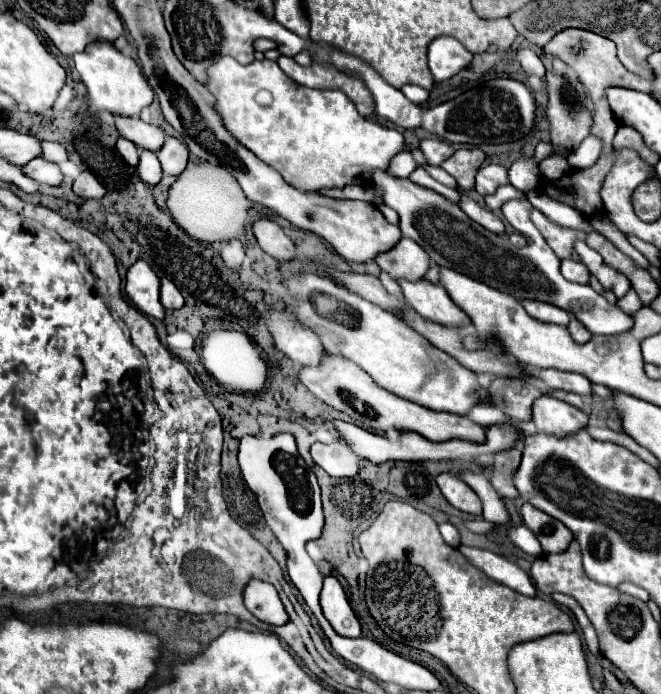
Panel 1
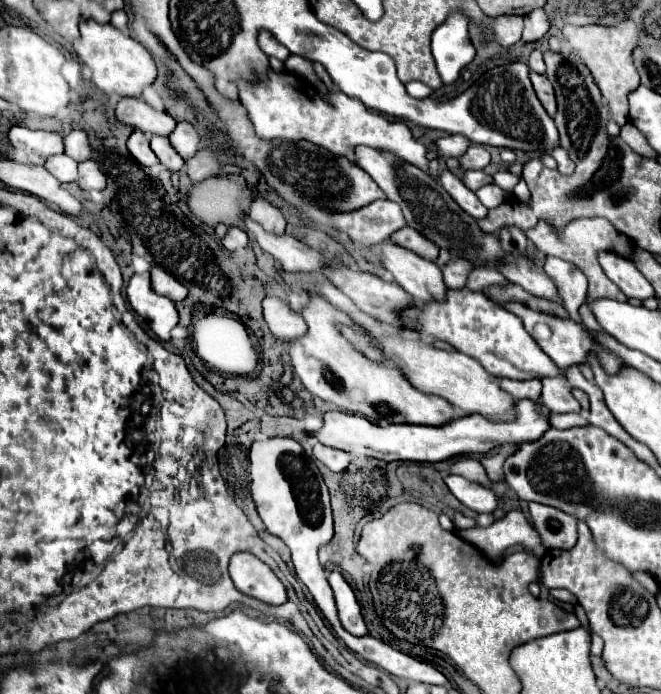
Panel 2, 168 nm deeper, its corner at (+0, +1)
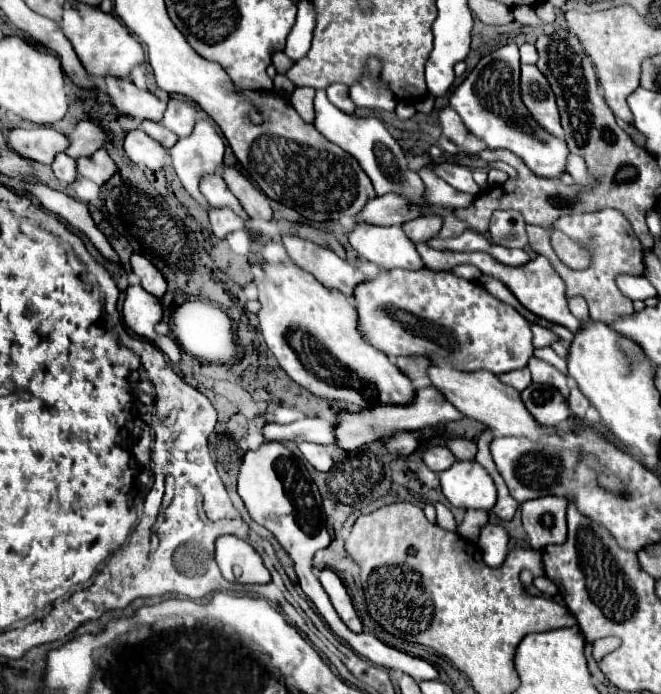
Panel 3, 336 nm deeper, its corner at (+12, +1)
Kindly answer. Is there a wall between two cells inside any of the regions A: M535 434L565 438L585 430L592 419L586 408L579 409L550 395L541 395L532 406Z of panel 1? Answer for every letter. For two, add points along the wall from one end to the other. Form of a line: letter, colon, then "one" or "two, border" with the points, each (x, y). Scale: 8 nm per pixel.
A: one

